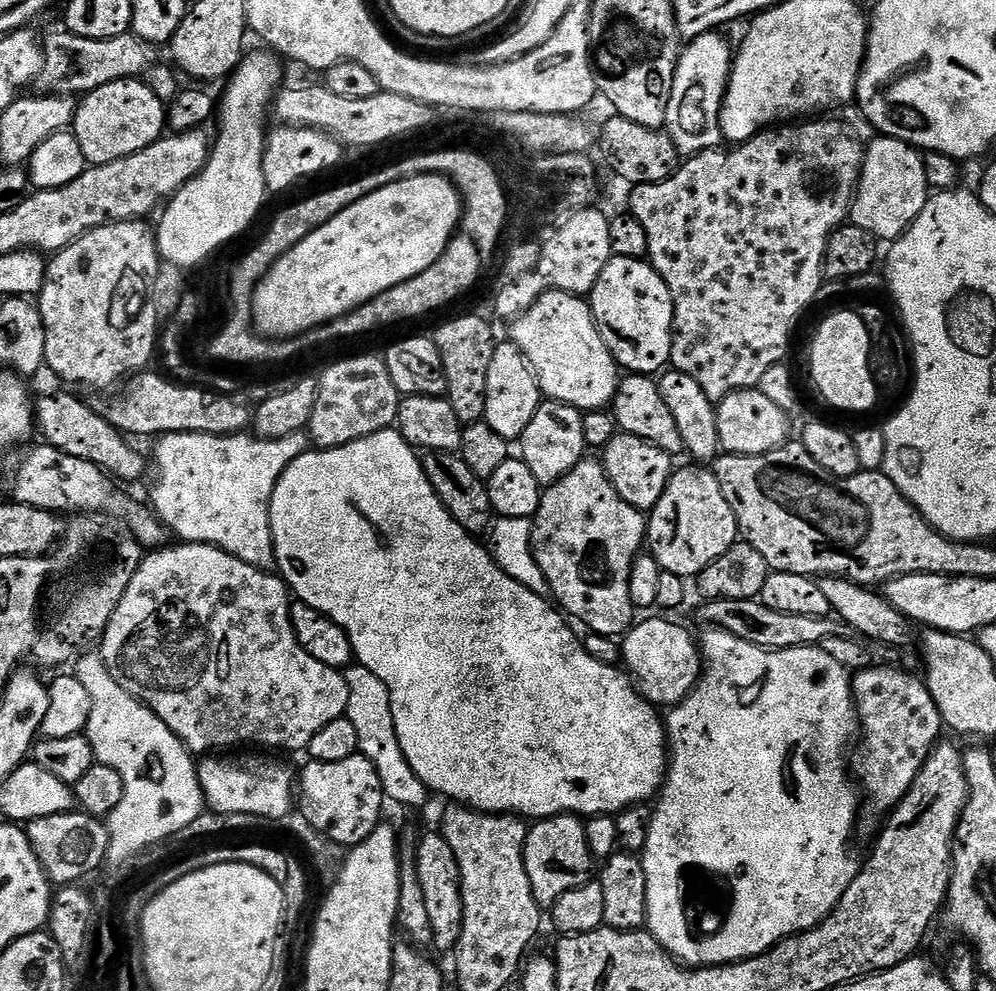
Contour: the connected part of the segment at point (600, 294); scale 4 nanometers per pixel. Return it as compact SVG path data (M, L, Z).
M613 256L602 270L598 282L592 287L590 303L596 325L602 334L602 342L606 342L606 346L612 351L612 357L616 359L621 369L632 374L656 374L671 361L674 306L666 282L662 282L662 278L653 270L651 263Z

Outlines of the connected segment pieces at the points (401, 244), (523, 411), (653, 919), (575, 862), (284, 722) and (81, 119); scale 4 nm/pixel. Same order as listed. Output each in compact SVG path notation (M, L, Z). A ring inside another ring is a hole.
M422 174L421 176L411 176L408 180L396 180L392 184L387 184L366 194L361 200L354 202L346 210L342 210L342 214L330 218L330 222L318 226L318 230L314 230L309 236L302 238L302 242L298 242L298 246L294 246L286 255L276 259L274 266L262 277L255 292L252 293L252 322L257 333L265 338L275 338L279 341L303 336L305 332L322 328L332 320L342 318L356 308L361 308L366 302L378 298L378 294L382 294L400 283L406 283L415 275L422 274L428 267L433 266L434 262L438 262L439 256L448 249L452 238L457 235L462 224L463 210L464 201L459 187L449 177L438 174Z
M511 342L497 343L494 358L490 358L490 370L486 374L486 410L483 423L494 430L494 434L502 434L509 442L519 441L521 434L530 426L530 418L542 403L540 384L536 380L536 372L522 354L517 344Z
M713 627L702 636L702 671L700 680L693 686L692 692L681 704L675 705L672 712L666 716L666 731L668 733L668 766L664 778L664 786L658 793L658 799L654 804L652 820L648 826L648 838L642 851L644 869L646 870L646 906L648 907L647 931L652 937L672 956L675 956L681 964L685 966L711 966L713 964L738 964L741 960L749 960L755 956L760 956L763 952L770 951L774 945L781 944L784 940L789 940L791 936L798 936L802 932L808 932L811 928L817 928L824 919L829 916L838 906L844 891L854 882L854 878L860 873L862 864L858 859L852 857L852 827L856 824L856 792L857 785L850 775L850 747L848 743L853 740L858 732L858 721L856 718L856 703L852 700L852 676L848 669L838 666L830 654L826 654L820 647L815 648L791 648L781 652L768 652L764 648L754 646L750 642L742 642L742 638L735 637L734 634L724 632L720 628Z
M575 814L547 816L533 823L526 838L524 861L526 874L530 874L530 890L534 890L534 898L544 910L550 910L562 894L570 894L570 890L589 884L598 868L586 842L584 820Z
M176 542L173 548L169 546L161 547L159 550L152 550L145 555L144 561L140 564L140 569L134 574L134 578L130 582L130 586L126 586L126 594L122 594L122 602L118 602L118 606L114 610L114 614L110 618L110 622L106 626L102 637L102 655L104 657L104 665L110 670L110 674L114 678L114 682L118 682L118 686L122 686L122 690L126 690L136 700L146 705L147 708L158 718L162 718L162 722L166 722L166 726L170 726L170 730L180 739L193 754L212 754L217 750L232 750L235 744L265 744L268 748L281 748L284 752L296 752L307 749L310 738L314 738L314 734L318 734L318 730L322 730L322 726L328 726L330 722L337 720L339 716L345 715L348 710L348 683L344 680L344 672L331 668L330 666L322 666L322 662L318 662L318 658L310 658L310 654L306 654L306 650L302 650L302 646L298 642L298 638L294 634L294 626L292 625L292 605L293 597L290 595L290 589L279 575L272 572L264 572L260 568L250 566L250 562L242 562L242 558L234 558L234 554L230 554L226 550L216 548L212 544L185 544Z
M139 79L110 82L87 93L77 103L76 119L70 128L75 132L78 146L82 146L82 154L89 165L114 162L150 146L165 135L166 105L154 98L147 84Z

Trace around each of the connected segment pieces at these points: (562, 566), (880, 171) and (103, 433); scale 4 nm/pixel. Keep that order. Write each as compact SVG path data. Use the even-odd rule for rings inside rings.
M585 458L580 460L578 466L574 466L574 470L570 470L570 474L563 476L557 484L547 485L543 489L540 505L532 520L532 551L536 554L538 566L542 566L545 585L550 589L550 592L552 588L553 594L556 595L554 597L555 603L573 621L581 620L590 631L597 632L600 636L617 636L617 638L620 638L627 633L628 629L634 623L634 617L632 617L634 609L632 607L632 599L630 598L630 570L634 566L636 557L641 555L642 549L645 547L647 534L648 521L645 513L638 511L634 506L630 506L630 502L626 502L622 498L622 494L618 494L618 490L614 490L614 486L606 474L603 463L599 459L591 460L591 458Z
M877 135L875 139L867 141L864 149L864 165L860 171L860 183L856 186L850 220L877 241L895 242L928 205L930 185L921 149L893 136Z
M56 392L53 396L44 396L41 400L37 399L34 404L34 420L38 425L40 432L46 443L51 448L62 450L66 454L70 454L74 458L82 458L86 462L90 462L94 466L98 466L100 471L109 477L117 476L120 480L140 480L144 476L144 460L131 448L129 437L123 432L119 432L112 423L103 415L100 416L88 404L83 404L76 396L71 396L68 392Z

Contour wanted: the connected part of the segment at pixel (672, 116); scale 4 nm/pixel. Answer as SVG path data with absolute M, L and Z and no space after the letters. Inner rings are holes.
M719 31L702 34L687 41L680 53L668 103L666 131L674 146L685 157L694 156L697 152L719 149L722 144L720 106L724 103L724 91L728 89L728 74L734 59L734 48L720 35Z

